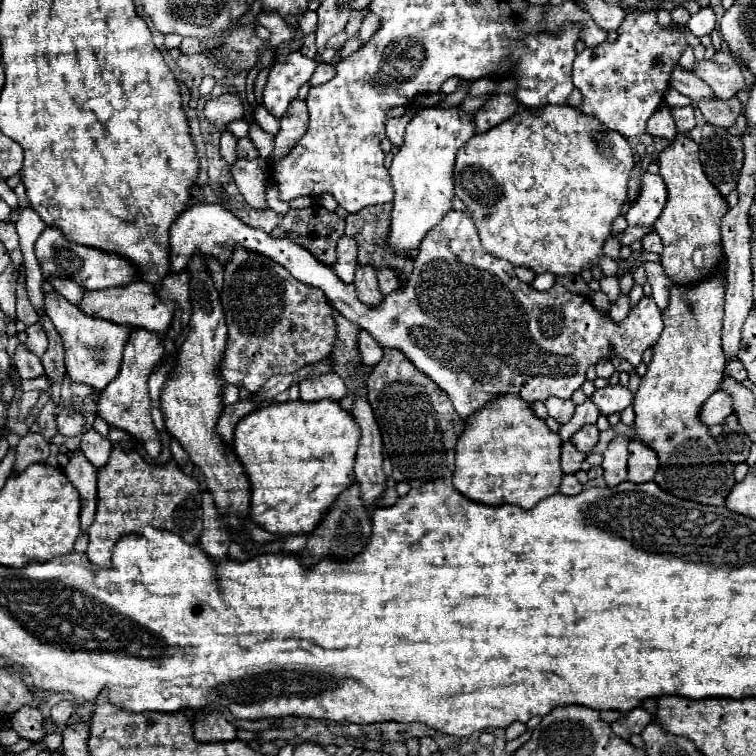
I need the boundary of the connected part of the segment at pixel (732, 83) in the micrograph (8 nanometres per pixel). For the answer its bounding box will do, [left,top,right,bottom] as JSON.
[695,51,747,100]

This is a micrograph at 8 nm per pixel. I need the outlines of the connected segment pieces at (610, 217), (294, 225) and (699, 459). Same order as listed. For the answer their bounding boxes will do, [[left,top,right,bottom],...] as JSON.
[[455,106,635,276],[271,206,345,266],[635,266,735,506]]

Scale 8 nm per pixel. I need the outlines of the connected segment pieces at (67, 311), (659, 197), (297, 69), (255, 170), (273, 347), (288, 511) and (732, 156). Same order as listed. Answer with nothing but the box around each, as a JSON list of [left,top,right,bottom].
[[45,292,135,392],[627,174,667,226],[263,52,317,118],[231,158,267,210],[219,252,337,392],[233,400,359,536],[699,124,743,196]]

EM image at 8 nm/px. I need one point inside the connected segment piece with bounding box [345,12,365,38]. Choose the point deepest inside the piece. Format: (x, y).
(356, 18)

